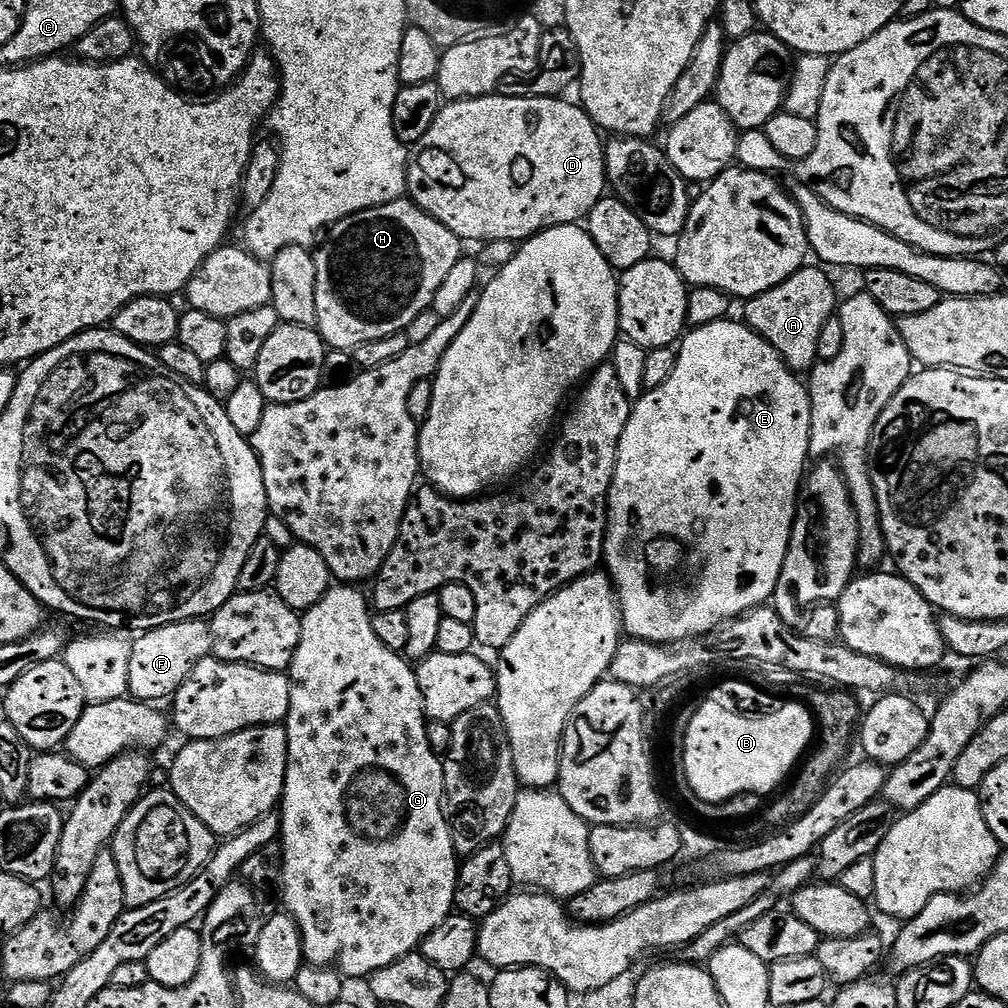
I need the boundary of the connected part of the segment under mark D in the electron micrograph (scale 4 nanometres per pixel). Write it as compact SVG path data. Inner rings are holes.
M479 96L473 100L454 100L445 103L440 109L438 118L434 118L434 126L426 130L424 137L417 144L411 145L408 158L407 195L412 203L418 205L424 212L429 212L435 220L442 222L446 230L460 237L461 241L480 240L514 240L523 242L531 236L544 232L547 228L557 228L560 224L574 224L583 221L593 206L602 199L606 192L606 177L604 175L604 146L601 129L597 128L588 113L579 103L571 104L568 98L554 96Z

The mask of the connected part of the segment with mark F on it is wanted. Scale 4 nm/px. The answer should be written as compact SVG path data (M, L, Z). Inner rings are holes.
M204 618L183 620L137 635L131 645L128 696L141 702L167 701L190 678L194 666L212 656L212 626Z

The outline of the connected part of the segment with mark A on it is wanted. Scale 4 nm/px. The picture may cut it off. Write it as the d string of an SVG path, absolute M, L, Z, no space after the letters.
M820 266L799 268L793 276L786 278L778 286L766 290L761 296L753 296L744 308L743 323L753 328L759 336L766 338L778 354L787 362L789 368L797 374L811 373L818 361L818 338L822 335L822 326L833 319L838 308L836 288Z

